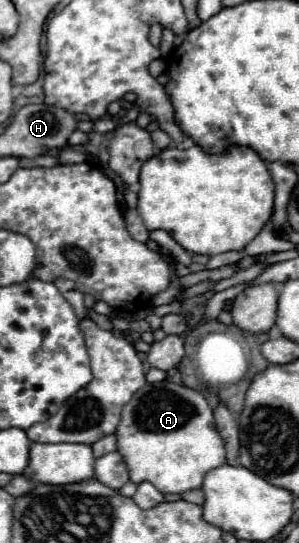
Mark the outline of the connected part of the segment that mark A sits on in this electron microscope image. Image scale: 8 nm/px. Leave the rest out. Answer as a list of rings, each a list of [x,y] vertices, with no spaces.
[[[169,380],[157,384],[145,384],[141,390],[135,392],[131,402],[123,406],[119,426],[115,430],[117,436],[117,452],[123,456],[123,462],[129,470],[129,480],[133,484],[151,482],[159,492],[185,492],[193,488],[201,488],[203,476],[225,464],[225,448],[223,440],[219,438],[213,422],[213,410],[209,408],[207,400],[201,392],[185,388],[181,384],[173,384]]]

